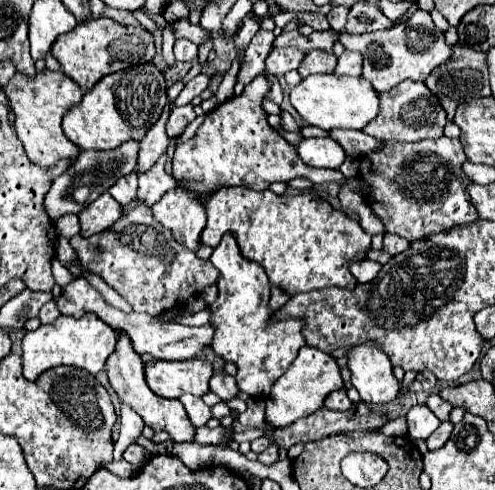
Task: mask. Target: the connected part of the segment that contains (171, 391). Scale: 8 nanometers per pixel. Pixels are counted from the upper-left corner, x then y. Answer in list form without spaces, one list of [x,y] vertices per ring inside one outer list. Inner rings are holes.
[[[187,359],[181,363],[153,361],[145,367],[147,385],[165,399],[179,399],[185,393],[205,395],[209,391],[209,379],[213,367],[203,359]]]

